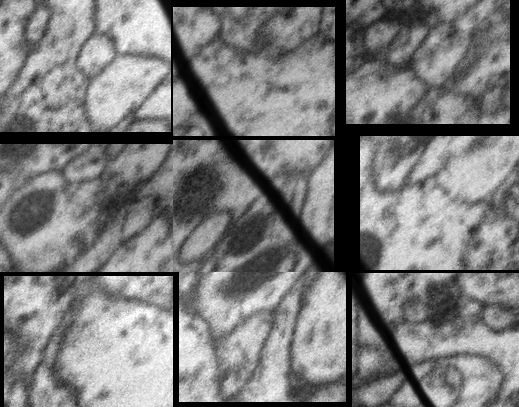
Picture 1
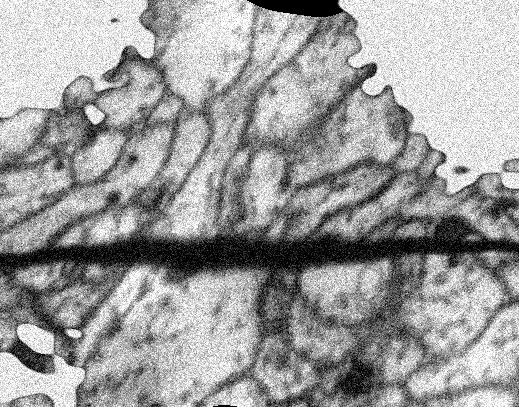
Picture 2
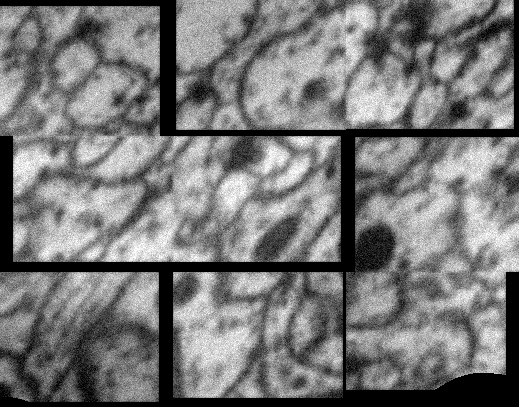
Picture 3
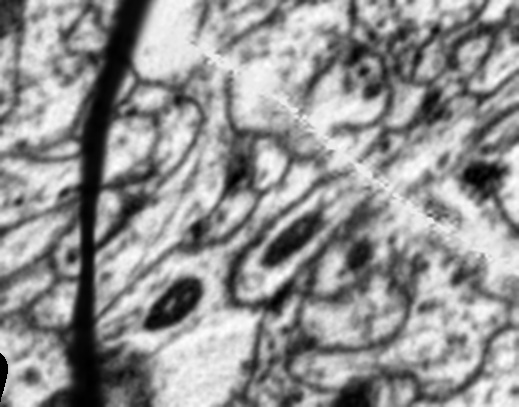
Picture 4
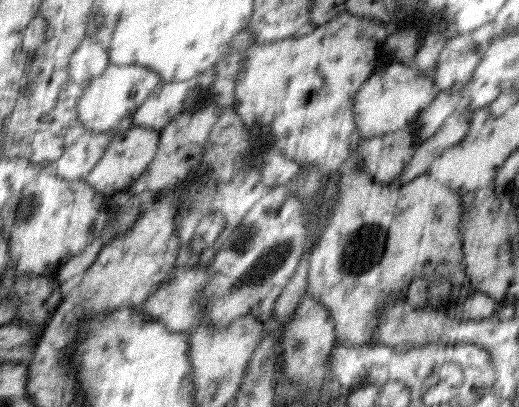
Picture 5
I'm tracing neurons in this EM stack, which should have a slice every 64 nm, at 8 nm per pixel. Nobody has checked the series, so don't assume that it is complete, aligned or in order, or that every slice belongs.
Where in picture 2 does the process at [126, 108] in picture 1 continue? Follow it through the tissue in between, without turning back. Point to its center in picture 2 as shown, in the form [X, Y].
[136, 88]

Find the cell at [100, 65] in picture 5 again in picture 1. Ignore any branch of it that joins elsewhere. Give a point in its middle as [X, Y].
[99, 51]

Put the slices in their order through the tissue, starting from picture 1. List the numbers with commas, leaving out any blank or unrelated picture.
1, 5, 3, 4, 2

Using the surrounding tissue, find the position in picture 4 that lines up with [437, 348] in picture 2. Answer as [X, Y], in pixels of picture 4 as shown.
[435, 378]

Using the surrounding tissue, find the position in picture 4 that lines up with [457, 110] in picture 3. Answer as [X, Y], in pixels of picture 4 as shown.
[442, 110]

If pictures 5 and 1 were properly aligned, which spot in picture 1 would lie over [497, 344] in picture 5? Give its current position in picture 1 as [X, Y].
[493, 351]

